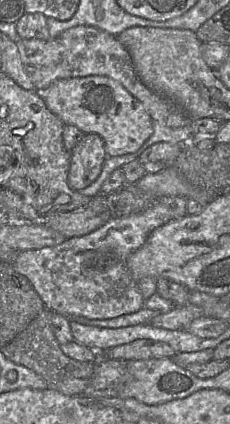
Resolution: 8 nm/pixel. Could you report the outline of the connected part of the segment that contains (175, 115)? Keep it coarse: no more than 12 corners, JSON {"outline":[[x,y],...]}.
{"outline":[[94,26],[17,39],[24,69],[54,81],[108,76],[160,124],[190,118],[138,77],[117,36]]}

